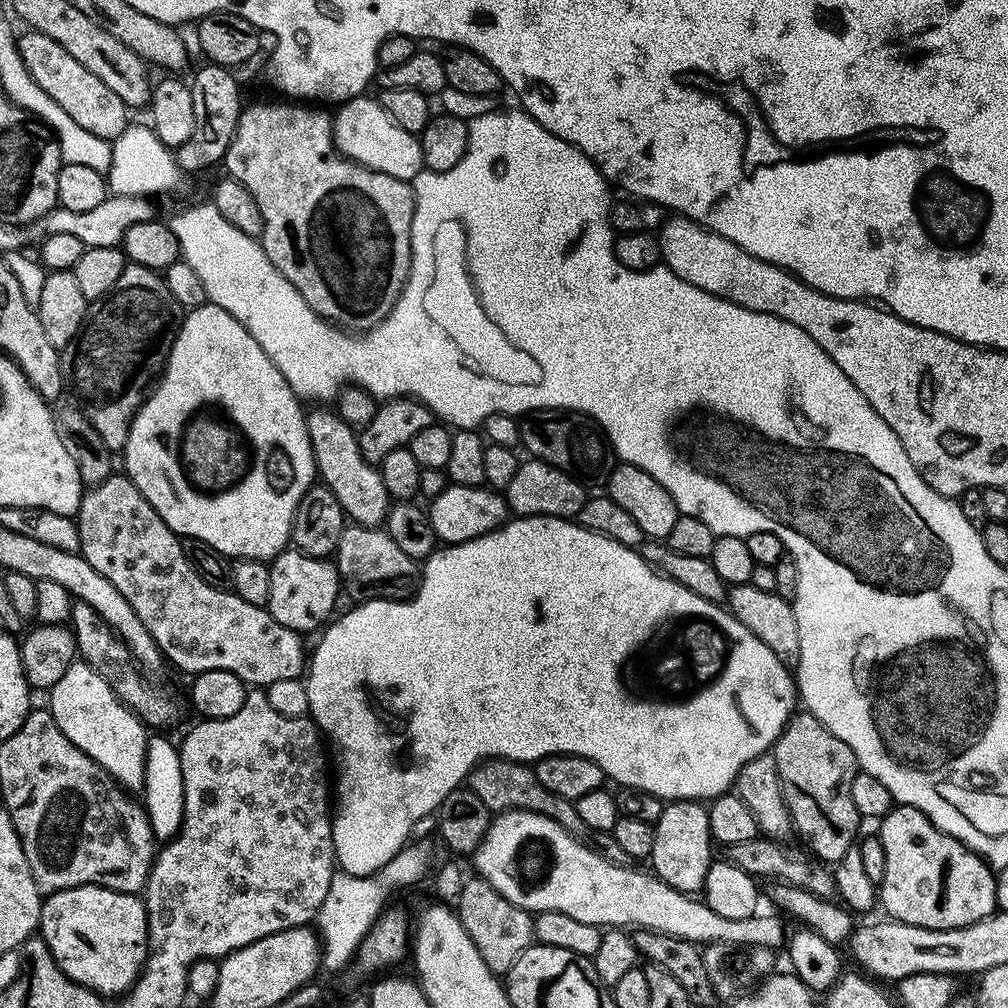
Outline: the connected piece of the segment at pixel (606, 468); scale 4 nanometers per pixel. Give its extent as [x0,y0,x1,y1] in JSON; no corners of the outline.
[519,408,618,485]

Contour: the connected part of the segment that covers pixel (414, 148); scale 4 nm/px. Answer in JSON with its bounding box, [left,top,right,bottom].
[332,94,424,181]

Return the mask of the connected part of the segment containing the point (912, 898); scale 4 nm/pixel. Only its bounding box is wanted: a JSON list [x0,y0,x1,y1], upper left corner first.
[878,804,997,928]

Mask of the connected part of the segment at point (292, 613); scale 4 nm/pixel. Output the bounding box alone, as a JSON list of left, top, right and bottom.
[267,550,342,634]

